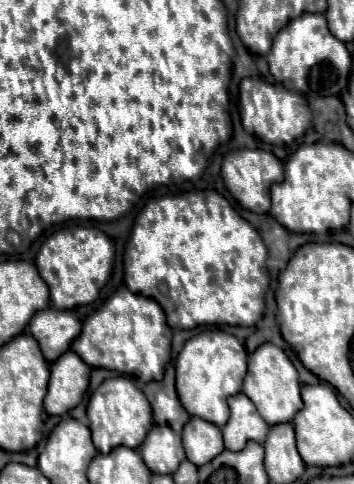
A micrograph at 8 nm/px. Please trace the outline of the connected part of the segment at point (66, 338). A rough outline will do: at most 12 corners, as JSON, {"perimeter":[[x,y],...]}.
{"perimeter":[[70,310],[36,312],[28,324],[48,362],[70,348],[80,320]]}

